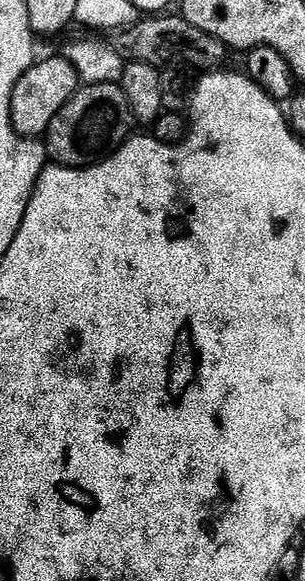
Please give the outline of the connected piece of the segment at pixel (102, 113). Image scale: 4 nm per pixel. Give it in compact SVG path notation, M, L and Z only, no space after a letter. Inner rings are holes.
M119 83L83 85L58 112L44 135L47 159L70 170L87 170L114 155L131 137L136 123Z

